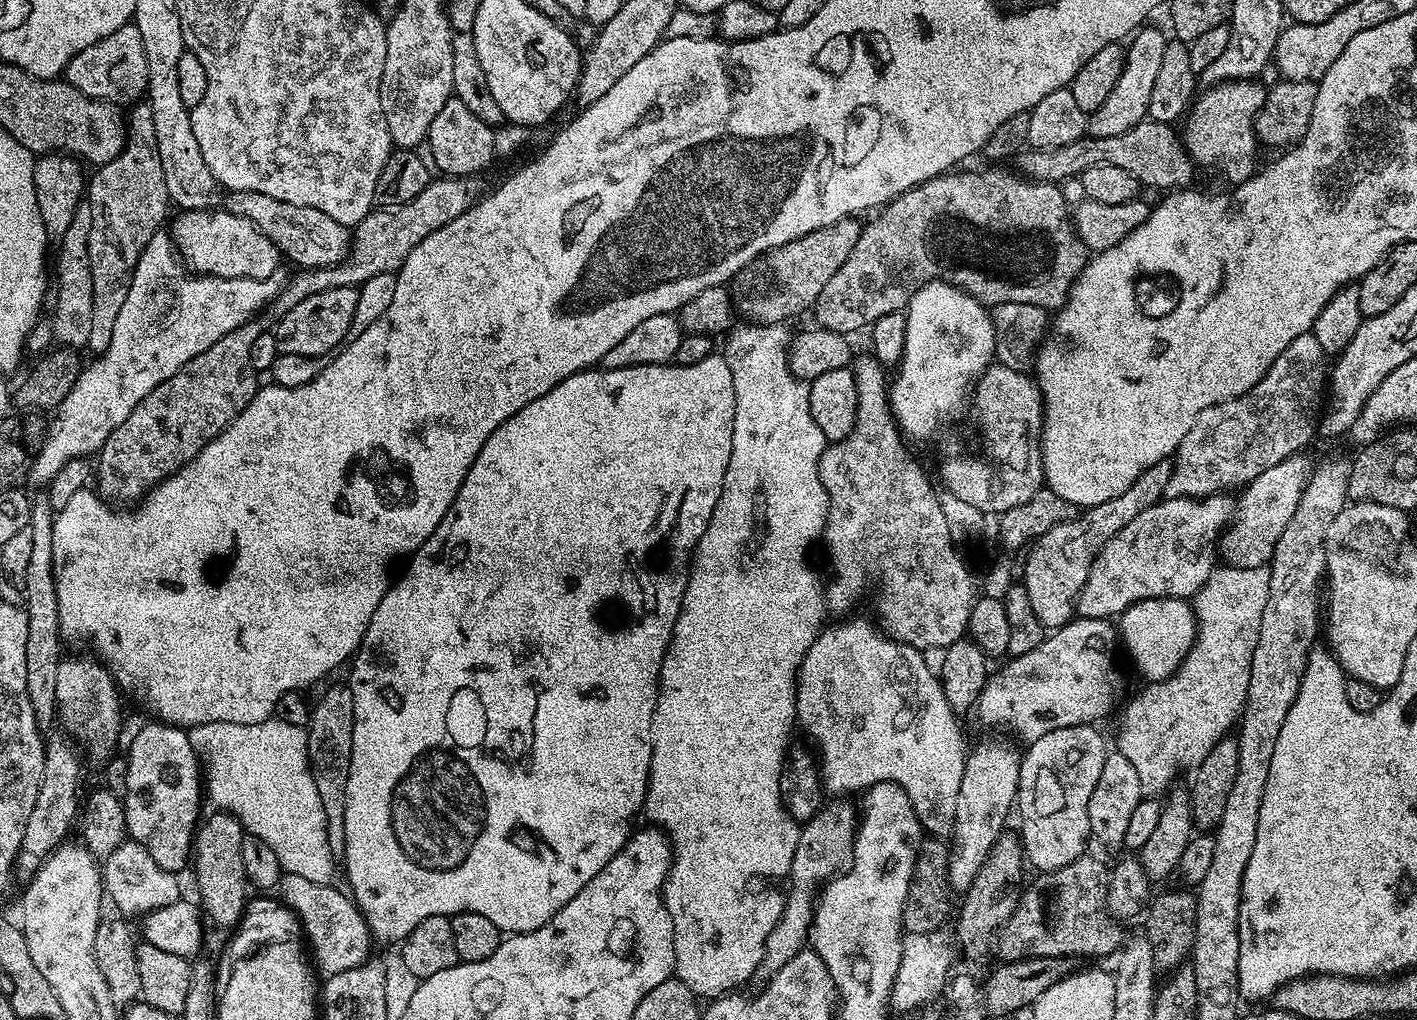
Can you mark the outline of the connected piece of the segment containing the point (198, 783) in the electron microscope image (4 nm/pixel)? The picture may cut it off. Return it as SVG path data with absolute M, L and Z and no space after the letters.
M151 722L136 732L132 745L126 751L126 794L122 797L126 810L128 836L143 846L146 854L162 866L162 870L179 873L180 868L189 867L194 852L194 837L201 819L200 796L202 800L202 764L190 742L187 731L175 724Z

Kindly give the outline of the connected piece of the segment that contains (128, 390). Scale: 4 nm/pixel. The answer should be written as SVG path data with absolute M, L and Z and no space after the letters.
M167 231L155 232L146 242L146 250L138 258L138 266L134 266L134 274L130 282L130 294L126 294L126 302L114 321L114 334L110 337L110 346L105 352L99 353L92 365L85 367L80 373L78 382L66 394L66 398L54 409L54 415L48 424L48 435L44 437L40 453L32 463L30 480L40 486L47 486L71 460L83 460L99 453L100 447L130 418L130 413L154 386L162 386L166 378L178 374L190 358L198 358L202 350L210 350L218 338L226 338L230 330L242 326L247 320L253 319L260 307L271 305L282 287L279 275L265 280L254 278L218 278L190 274L181 255L176 250L176 243Z

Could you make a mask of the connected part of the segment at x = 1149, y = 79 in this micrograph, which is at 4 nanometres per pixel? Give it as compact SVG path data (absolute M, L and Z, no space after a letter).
M1144 26L1131 37L1124 54L1124 69L1114 90L1098 106L1098 110L1090 113L1088 132L1093 136L1109 136L1122 134L1122 130L1130 130L1130 126L1138 126L1148 115L1150 94L1154 90L1154 82L1158 78L1158 69L1162 66L1162 54L1166 54L1169 41L1156 28Z

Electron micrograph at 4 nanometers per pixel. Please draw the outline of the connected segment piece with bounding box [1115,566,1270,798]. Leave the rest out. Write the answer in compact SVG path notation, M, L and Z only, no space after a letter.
M1217 566L1202 590L1196 592L1191 601L1196 612L1196 637L1186 658L1173 676L1144 686L1148 688L1125 706L1124 721L1116 736L1115 747L1138 770L1142 797L1163 793L1184 764L1200 764L1213 746L1229 735L1228 727L1239 721L1248 697L1250 666L1266 598L1270 598L1267 567Z

